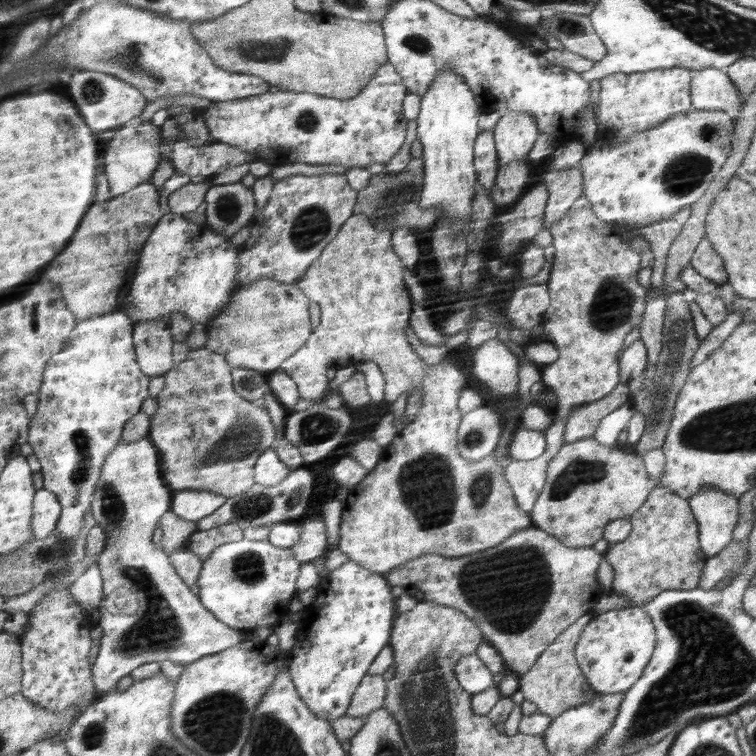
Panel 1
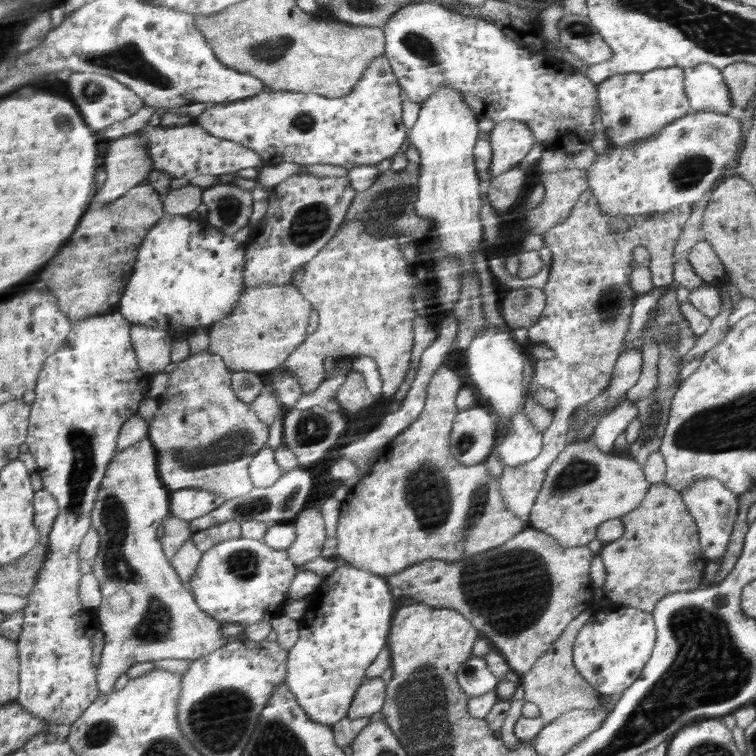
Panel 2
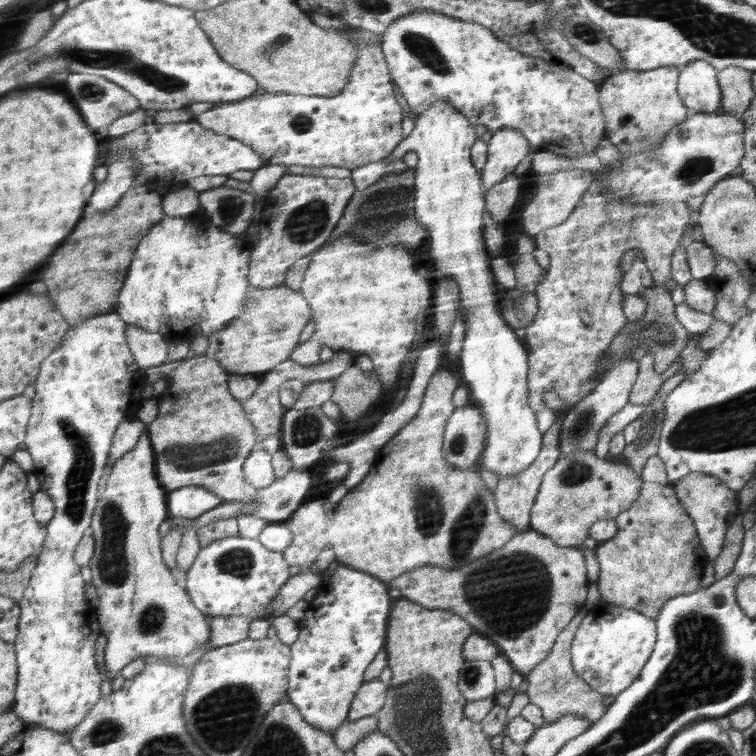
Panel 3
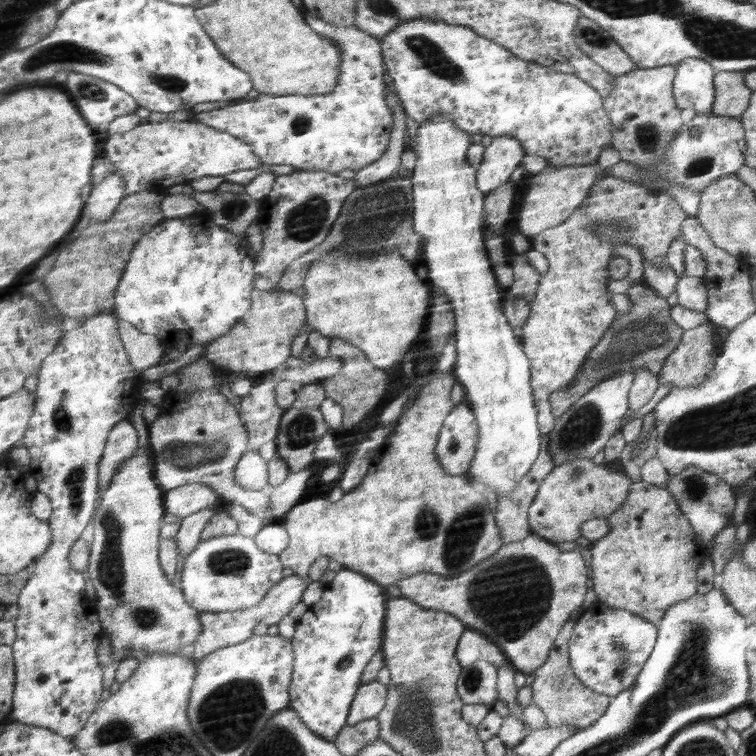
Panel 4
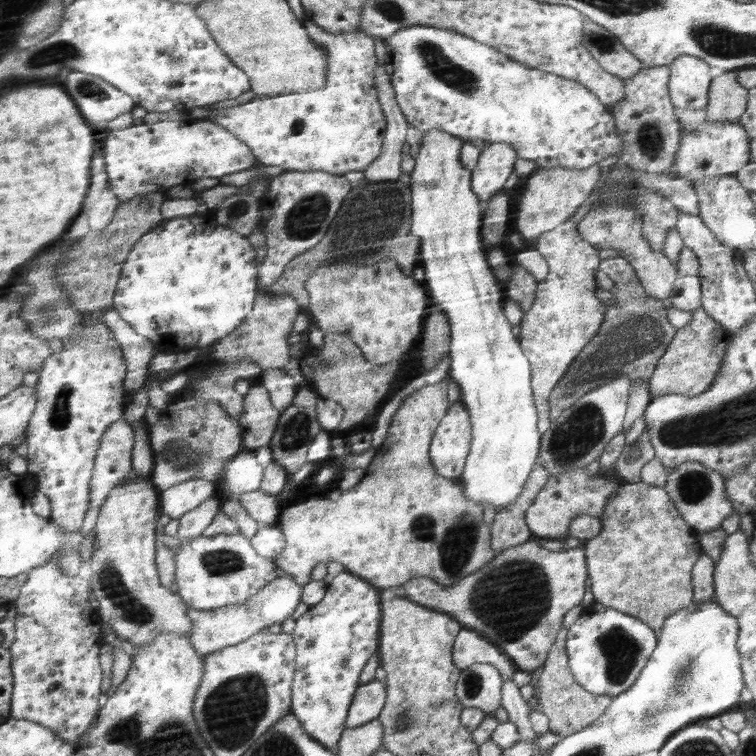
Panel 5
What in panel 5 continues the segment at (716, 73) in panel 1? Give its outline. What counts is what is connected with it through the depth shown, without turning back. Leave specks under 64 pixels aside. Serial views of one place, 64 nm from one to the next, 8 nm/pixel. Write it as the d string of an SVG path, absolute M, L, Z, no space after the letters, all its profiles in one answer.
M682 54L668 65L670 69L668 92L674 107L679 111L705 108L707 92L713 79L710 68L700 58L688 54Z

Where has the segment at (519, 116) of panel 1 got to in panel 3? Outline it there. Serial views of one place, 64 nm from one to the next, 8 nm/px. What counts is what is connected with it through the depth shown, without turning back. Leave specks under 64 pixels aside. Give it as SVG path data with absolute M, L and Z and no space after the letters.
M506 127L488 135L487 159L482 169L482 186L488 190L499 184L531 150L526 136L520 131Z

